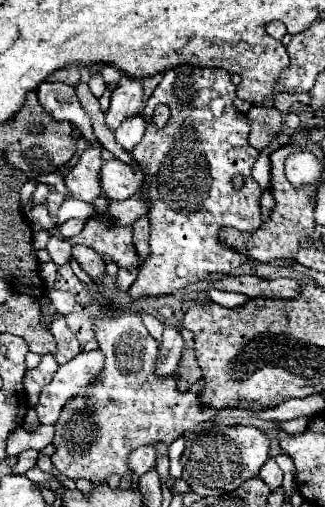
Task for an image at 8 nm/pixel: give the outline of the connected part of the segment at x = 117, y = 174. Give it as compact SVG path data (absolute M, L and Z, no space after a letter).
M118 158L104 162L104 194L112 200L126 200L142 188L142 168L136 164L126 164Z

